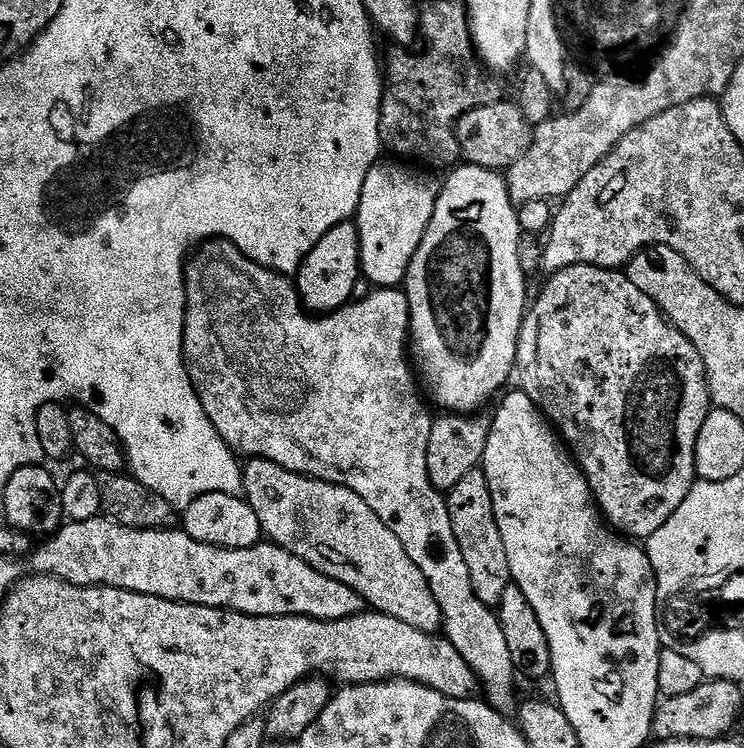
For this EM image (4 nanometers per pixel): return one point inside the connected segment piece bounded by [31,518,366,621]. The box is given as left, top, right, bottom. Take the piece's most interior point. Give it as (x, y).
(265, 580)

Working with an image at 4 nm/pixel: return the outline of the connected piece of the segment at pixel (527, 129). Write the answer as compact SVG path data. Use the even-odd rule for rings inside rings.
M501 100L486 107L478 107L465 115L460 128L464 135L461 141L463 159L495 172L506 172L515 162L524 160L535 140L535 125L526 118L515 101Z

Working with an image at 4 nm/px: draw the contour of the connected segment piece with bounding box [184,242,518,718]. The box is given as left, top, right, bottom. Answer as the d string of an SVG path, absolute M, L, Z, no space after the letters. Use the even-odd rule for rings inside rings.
M212 242L204 250L205 252L196 261L194 261L195 259L191 261L186 272L188 314L184 327L184 358L194 390L198 394L210 422L214 422L214 430L218 430L221 438L228 443L228 447L241 457L269 460L282 466L288 472L312 476L315 480L324 480L328 484L337 484L340 488L354 490L358 494L358 498L362 498L362 502L366 502L366 506L370 506L370 510L374 510L374 514L378 514L378 518L382 518L382 522L386 522L386 526L390 526L390 530L394 530L394 534L398 534L398 542L402 542L402 546L406 546L406 554L410 554L414 566L418 566L418 570L422 570L422 574L426 574L426 578L430 582L430 590L434 594L434 598L438 598L438 606L444 615L443 633L454 646L454 650L458 650L458 654L462 654L462 658L466 658L470 668L479 677L483 689L486 692L488 690L487 703L504 717L515 717L518 712L518 699L516 700L516 692L512 687L515 686L516 680L518 681L518 673L514 666L514 658L510 658L510 646L506 646L506 634L502 634L500 617L488 605L481 602L478 594L474 594L474 586L470 582L470 570L466 570L466 558L462 558L458 538L454 538L454 526L450 522L450 510L445 493L432 485L428 447L430 446L430 432L434 416L433 413L428 413L428 408L424 405L425 397L418 387L413 365L410 363L412 319L407 295L395 287L372 290L365 300L357 299L355 302L345 304L336 312L330 312L317 318L306 311L295 283L287 275L272 272L258 262L246 258L246 254L239 252L234 244Z

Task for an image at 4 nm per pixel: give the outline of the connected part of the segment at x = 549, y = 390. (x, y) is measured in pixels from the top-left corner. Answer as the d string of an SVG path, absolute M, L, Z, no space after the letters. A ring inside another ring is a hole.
M579 264L555 273L549 280L552 281L545 286L544 293L537 300L535 297L531 305L532 329L529 332L527 329L516 352L515 363L519 372L521 368L519 387L558 429L563 443L570 449L576 463L580 465L585 478L588 479L592 495L596 497L596 503L605 521L625 537L635 538L640 542L647 541L649 536L653 536L676 513L678 506L682 506L682 502L688 497L698 479L696 474L698 434L702 434L702 422L706 422L713 407L712 395L708 393L708 372L704 369L698 350L677 328L668 323L660 307L649 296L642 294L642 290L638 290L638 286L634 286L634 282L630 282L630 278L623 271Z

